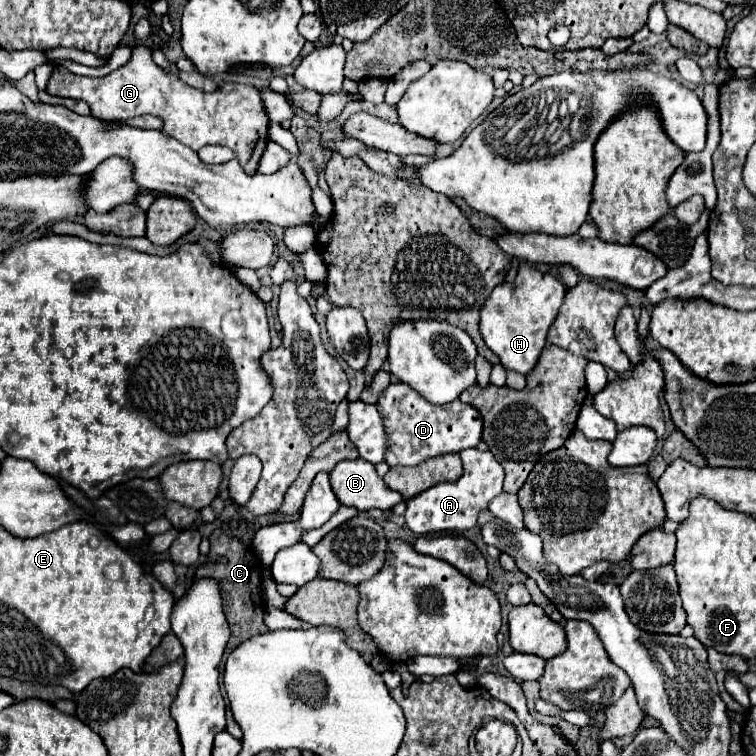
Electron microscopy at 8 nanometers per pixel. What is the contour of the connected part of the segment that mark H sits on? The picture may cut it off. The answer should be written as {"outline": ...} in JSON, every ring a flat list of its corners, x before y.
{"outline":[[530,264,520,266,512,284,502,282,492,290,490,298,482,304,480,310,480,334,506,370,514,370,522,376,526,376,528,370,534,370,546,344,546,334,562,306,564,294,566,288,558,278,548,272,540,272]]}

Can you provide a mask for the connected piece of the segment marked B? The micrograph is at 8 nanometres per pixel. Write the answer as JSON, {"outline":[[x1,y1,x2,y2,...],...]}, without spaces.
{"outline":[[362,458,338,462,330,472,330,484,336,498,358,512,366,512,370,508,390,510,402,502,402,496,390,490,376,474,376,468]]}

